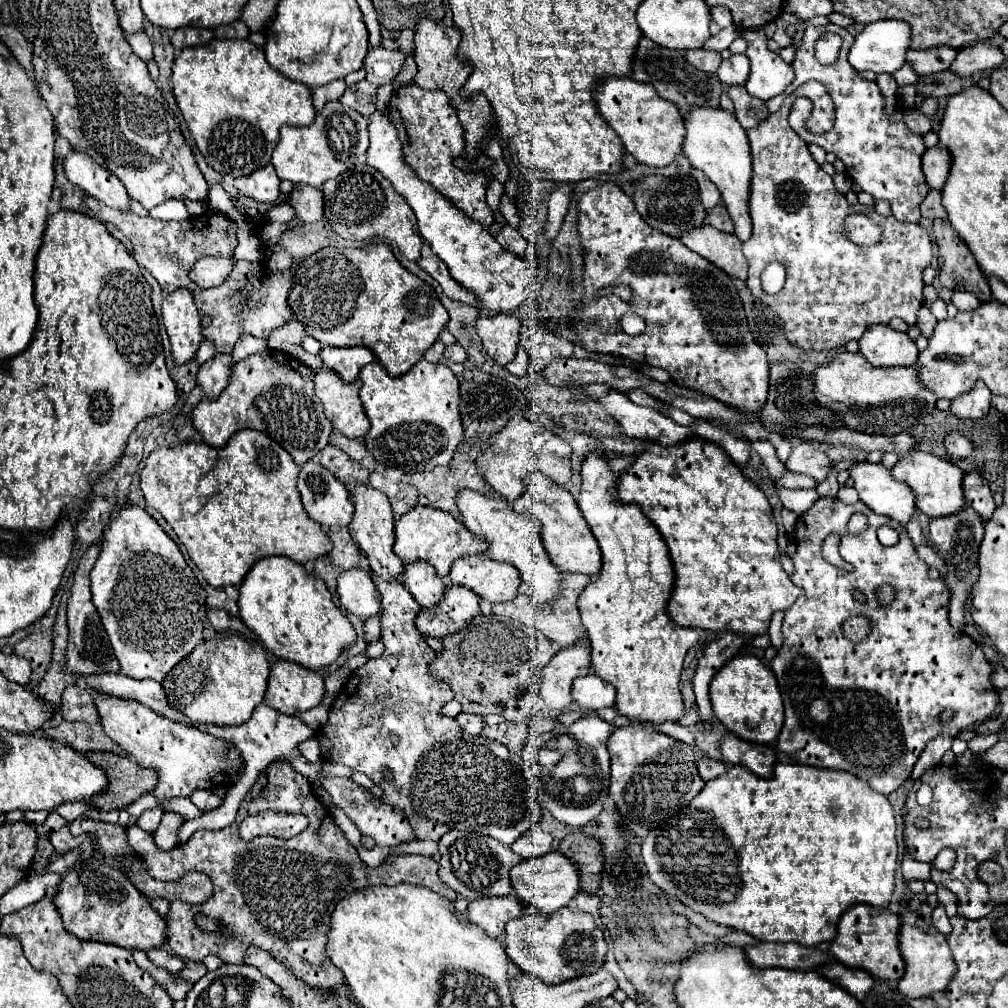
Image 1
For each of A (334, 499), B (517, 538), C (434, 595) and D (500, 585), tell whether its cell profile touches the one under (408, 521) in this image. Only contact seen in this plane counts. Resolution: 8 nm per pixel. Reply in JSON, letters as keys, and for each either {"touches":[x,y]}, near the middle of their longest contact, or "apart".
{"A":"apart","B":{"touches":[475,534]},"C":{"touches":[429,564]},"D":{"touches":[461,557]}}

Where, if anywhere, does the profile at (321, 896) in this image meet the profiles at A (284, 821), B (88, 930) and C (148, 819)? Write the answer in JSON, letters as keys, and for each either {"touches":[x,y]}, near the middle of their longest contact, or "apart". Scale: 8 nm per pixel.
{"A":{"touches":[272,835]},"B":{"touches":[165,930]},"C":{"touches":[143,829]}}

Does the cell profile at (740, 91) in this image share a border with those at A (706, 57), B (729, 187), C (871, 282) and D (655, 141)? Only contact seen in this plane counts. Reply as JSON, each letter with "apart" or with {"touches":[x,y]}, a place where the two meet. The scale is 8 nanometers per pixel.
{"A":"apart","B":{"touches":[739,121]},"C":{"touches":[759,123]},"D":"apart"}

